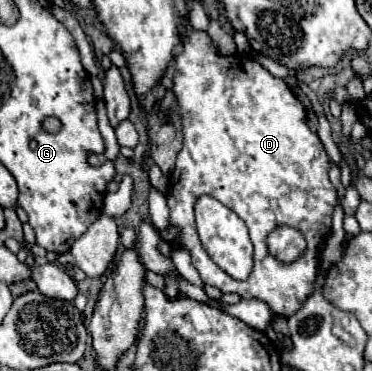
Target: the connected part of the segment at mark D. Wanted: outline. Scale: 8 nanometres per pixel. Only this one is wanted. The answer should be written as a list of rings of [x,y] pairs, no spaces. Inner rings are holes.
[[[192,31],[186,41],[182,53],[176,57],[174,65],[174,95],[180,105],[180,117],[184,127],[184,145],[178,153],[176,167],[170,173],[170,191],[168,191],[168,207],[170,207],[170,223],[168,227],[180,229],[176,245],[186,249],[192,257],[192,265],[200,273],[206,285],[218,287],[222,293],[238,293],[242,299],[262,299],[270,305],[274,315],[290,317],[294,315],[302,303],[314,293],[314,281],[318,271],[318,255],[324,239],[332,227],[332,211],[336,207],[336,189],[328,179],[330,159],[316,131],[308,127],[304,105],[294,97],[288,85],[270,75],[258,61],[250,55],[222,55],[218,47],[210,39],[206,31]],[[210,195],[218,199],[222,205],[230,207],[248,227],[250,239],[254,243],[254,269],[248,279],[238,281],[224,273],[205,252],[195,223],[194,203],[198,197]],[[278,225],[298,229],[306,239],[304,255],[300,255],[292,263],[282,263],[270,255],[266,237]]]

